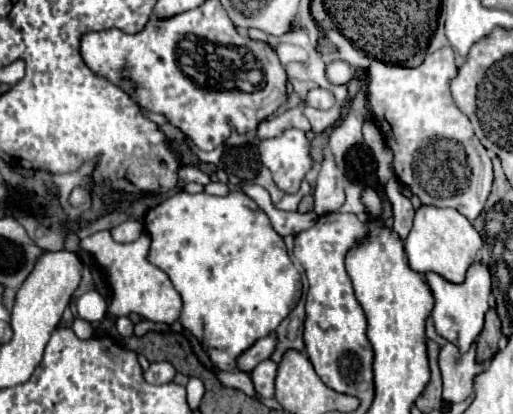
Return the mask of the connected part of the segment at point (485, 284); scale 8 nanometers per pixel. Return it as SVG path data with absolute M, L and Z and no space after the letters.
M472 262L464 282L460 282L460 284L450 284L446 278L440 278L440 274L432 274L432 272L426 274L426 282L430 284L430 290L436 300L434 310L432 310L436 332L442 338L446 338L448 342L456 344L460 352L466 352L474 344L474 340L478 338L482 324L484 324L484 314L490 308L488 296L490 296L492 278L490 278L488 268L480 262Z

